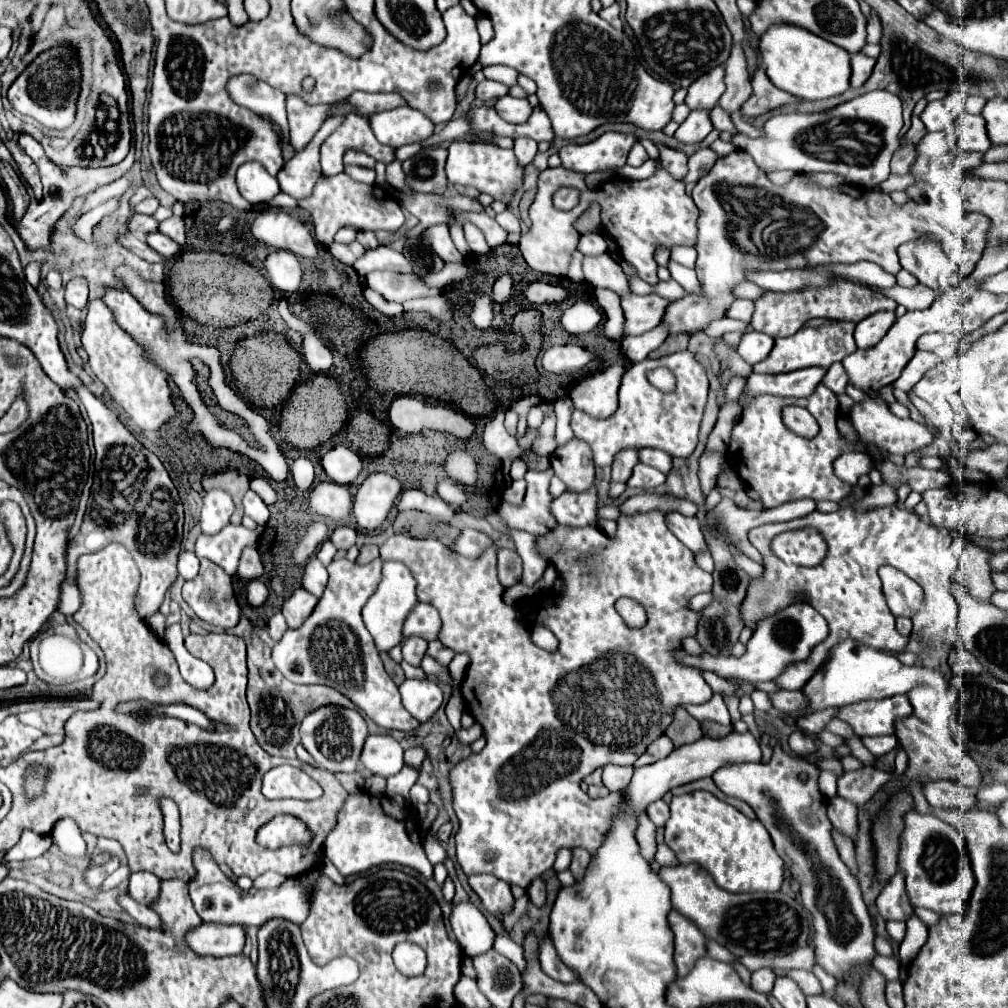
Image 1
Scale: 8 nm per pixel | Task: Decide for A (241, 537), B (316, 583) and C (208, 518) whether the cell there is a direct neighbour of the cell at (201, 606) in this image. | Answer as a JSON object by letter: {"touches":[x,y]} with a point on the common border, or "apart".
{"A":{"touches":[217,564]},"B":"apart","C":"apart"}

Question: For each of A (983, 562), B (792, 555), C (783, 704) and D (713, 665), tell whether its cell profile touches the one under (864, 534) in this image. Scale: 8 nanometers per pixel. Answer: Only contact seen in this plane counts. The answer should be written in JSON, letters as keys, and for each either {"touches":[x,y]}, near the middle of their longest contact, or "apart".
{"A":{"touches":[957,564]},"B":{"touches":[793,563]},"C":{"touches":[790,689]},"D":{"touches":[814,646]}}

